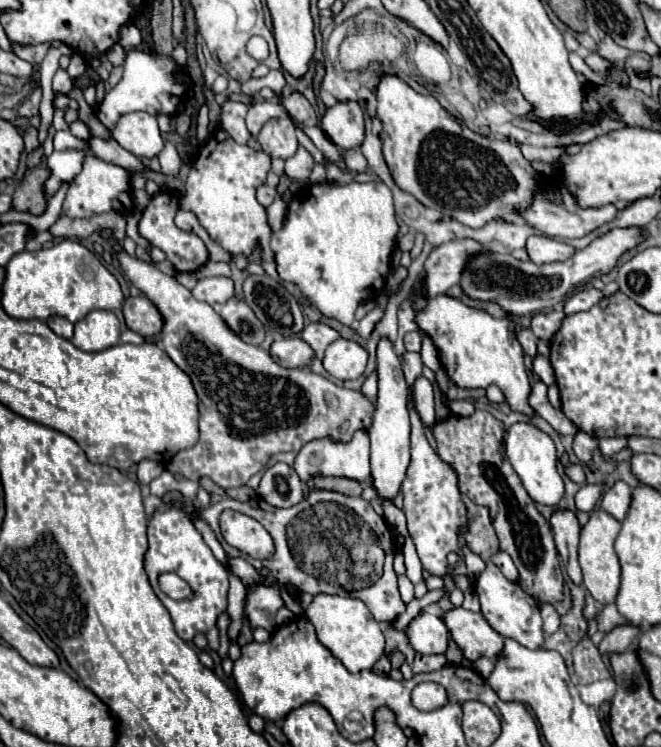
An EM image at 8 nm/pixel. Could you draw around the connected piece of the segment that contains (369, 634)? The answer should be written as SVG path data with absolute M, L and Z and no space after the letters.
M318 594L306 608L306 616L314 624L318 640L332 650L332 654L346 666L348 672L372 670L378 658L384 656L384 634L362 600Z

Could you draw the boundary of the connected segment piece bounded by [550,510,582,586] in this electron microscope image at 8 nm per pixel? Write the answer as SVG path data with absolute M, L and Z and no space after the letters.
M558 510L552 520L552 532L554 532L554 540L556 540L556 548L562 556L566 574L570 576L570 580L578 586L582 586L582 570L578 564L578 534L580 534L580 526L576 520L576 514L570 510Z

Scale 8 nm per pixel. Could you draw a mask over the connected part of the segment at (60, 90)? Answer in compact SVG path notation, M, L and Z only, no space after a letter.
M59 68L53 78L52 88L55 94L69 94L74 87L73 79L66 70Z

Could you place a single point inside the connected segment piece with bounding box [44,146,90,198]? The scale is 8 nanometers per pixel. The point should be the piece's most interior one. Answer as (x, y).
(64, 165)

